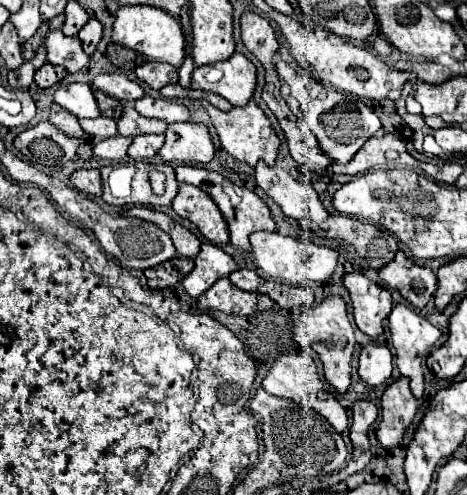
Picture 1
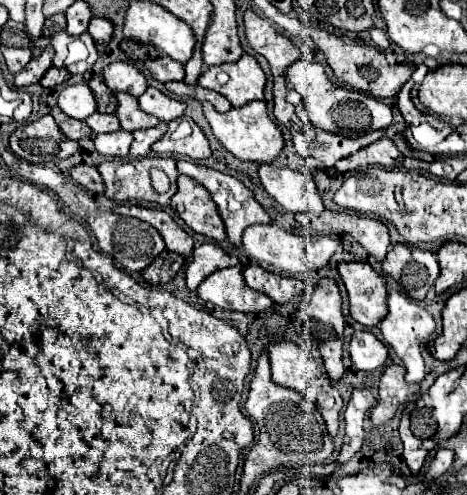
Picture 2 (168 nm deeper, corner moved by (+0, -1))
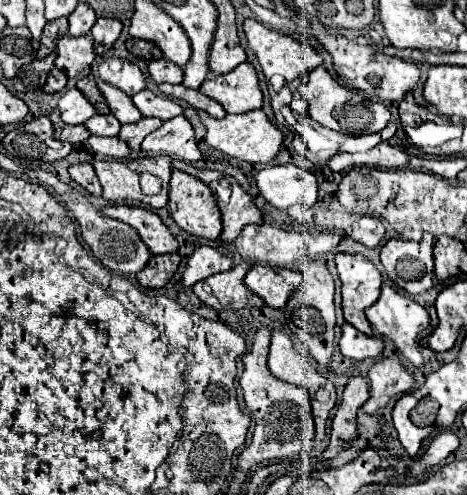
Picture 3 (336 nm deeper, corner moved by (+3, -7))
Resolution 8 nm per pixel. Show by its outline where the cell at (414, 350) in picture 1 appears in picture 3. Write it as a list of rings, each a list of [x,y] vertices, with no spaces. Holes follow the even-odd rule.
[[[384,284],[382,286],[382,294],[378,298],[376,304],[372,304],[368,310],[366,310],[366,316],[374,328],[374,332],[380,336],[380,338],[386,338],[390,340],[396,350],[414,366],[414,368],[420,368],[422,366],[422,354],[420,354],[420,340],[426,338],[432,330],[432,324],[430,324],[430,316],[426,312],[426,308],[422,308],[420,304],[416,304],[414,300],[410,300],[408,296],[400,294],[398,290],[394,290],[390,284]]]

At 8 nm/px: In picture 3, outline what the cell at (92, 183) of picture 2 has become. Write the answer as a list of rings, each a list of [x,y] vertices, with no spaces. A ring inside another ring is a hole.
[[[76,164],[70,166],[70,178],[80,184],[84,190],[88,190],[92,196],[102,196],[102,186],[98,182],[98,176],[92,168],[92,164]]]

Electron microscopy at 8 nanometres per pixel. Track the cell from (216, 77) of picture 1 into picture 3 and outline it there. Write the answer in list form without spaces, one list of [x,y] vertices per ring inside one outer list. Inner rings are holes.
[[[242,62],[228,74],[204,80],[198,90],[208,98],[218,100],[230,114],[242,114],[262,108],[262,90],[258,86],[256,70],[250,62]]]

